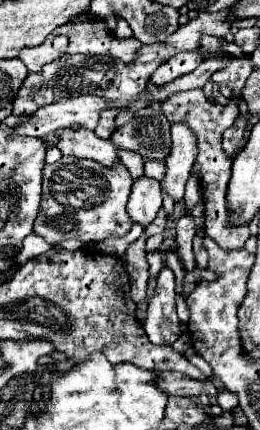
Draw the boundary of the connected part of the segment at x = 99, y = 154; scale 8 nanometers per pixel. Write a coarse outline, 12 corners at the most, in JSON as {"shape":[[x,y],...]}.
{"shape":[[57,129],[63,155],[87,157],[109,167],[115,147],[93,131]]}

